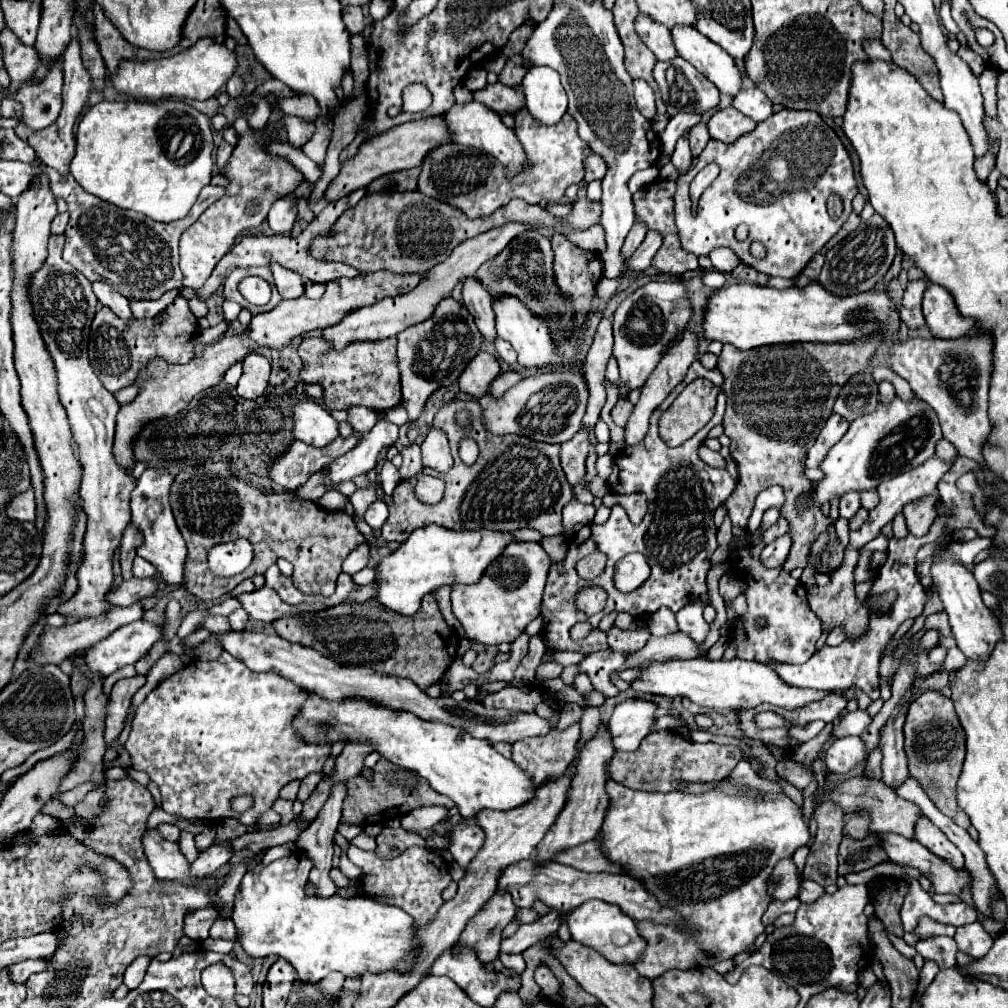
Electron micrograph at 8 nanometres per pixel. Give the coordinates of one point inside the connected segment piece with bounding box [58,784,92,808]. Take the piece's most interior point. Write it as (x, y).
(72, 797)

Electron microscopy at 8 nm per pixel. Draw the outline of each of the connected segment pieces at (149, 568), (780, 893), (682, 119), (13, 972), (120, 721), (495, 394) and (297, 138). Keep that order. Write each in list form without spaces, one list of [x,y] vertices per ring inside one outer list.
[[[136,556],[136,558],[134,558],[134,568],[132,568],[132,572],[134,572],[136,578],[154,576],[154,574],[156,574],[156,566],[154,566],[154,564],[148,564],[148,560]]]
[[[792,858],[780,860],[770,876],[770,894],[776,900],[790,900],[798,894],[798,874]]]
[[[696,112],[672,116],[670,122],[668,122],[668,126],[666,126],[666,130],[664,130],[664,134],[660,136],[660,140],[662,140],[662,152],[672,154],[676,140],[678,140],[688,128],[692,128],[694,124],[698,124],[700,120],[702,120],[702,116],[696,114]]]
[[[40,958],[40,960],[24,960],[24,962],[18,962],[18,964],[10,966],[10,978],[14,982],[22,984],[22,982],[28,980],[30,974],[42,972],[42,970],[46,970],[50,966],[52,966],[52,960],[44,960],[44,958]]]
[[[134,676],[134,678],[124,678],[118,680],[110,692],[110,706],[108,706],[108,718],[106,718],[106,730],[104,730],[104,738],[106,744],[110,746],[114,738],[118,738],[118,734],[124,728],[124,718],[128,714],[128,706],[130,700],[134,696],[134,692],[146,682],[144,676]]]
[[[504,372],[504,374],[500,374],[500,376],[492,382],[492,386],[490,386],[490,396],[498,400],[498,398],[504,394],[504,390],[512,388],[512,386],[518,384],[520,380],[522,380],[520,372]]]
[[[284,116],[282,126],[286,130],[286,138],[292,148],[302,148],[314,136],[314,130],[316,130],[314,122],[308,122],[298,116]]]

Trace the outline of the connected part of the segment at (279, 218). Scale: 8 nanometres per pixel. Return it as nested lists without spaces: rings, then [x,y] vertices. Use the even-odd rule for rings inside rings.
[[[276,200],[276,204],[272,204],[266,220],[276,234],[288,234],[296,220],[296,210],[292,206],[292,200]]]

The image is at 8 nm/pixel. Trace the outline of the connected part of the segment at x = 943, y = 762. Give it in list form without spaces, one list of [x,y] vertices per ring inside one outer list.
[[[934,692],[934,704],[932,714],[924,714],[924,724],[904,724],[904,736],[906,736],[906,756],[908,756],[908,768],[910,774],[922,784],[926,794],[934,800],[934,804],[956,820],[958,826],[970,828],[968,814],[958,806],[956,802],[956,782],[962,770],[964,752],[966,752],[966,736],[964,730],[956,718],[954,704],[950,698],[942,696],[940,692]]]

